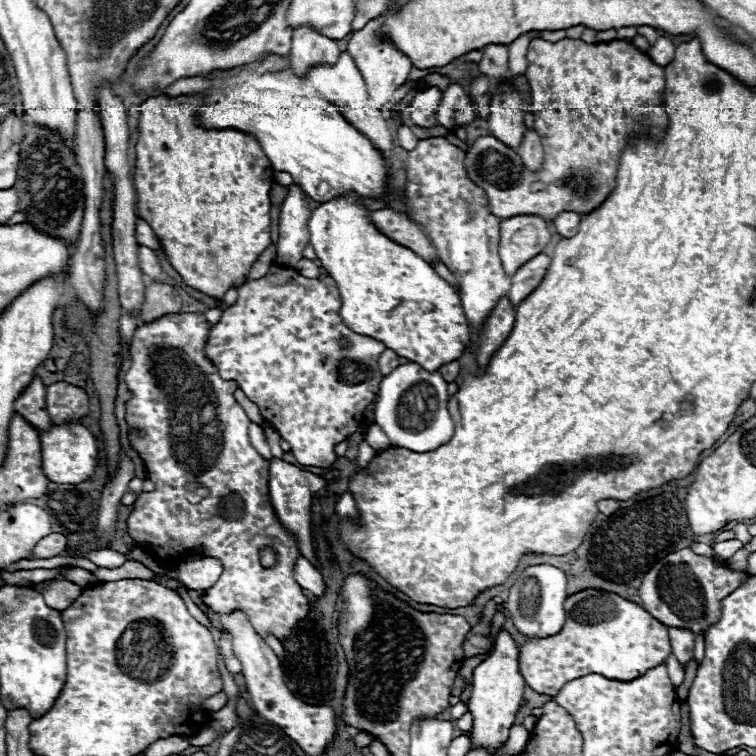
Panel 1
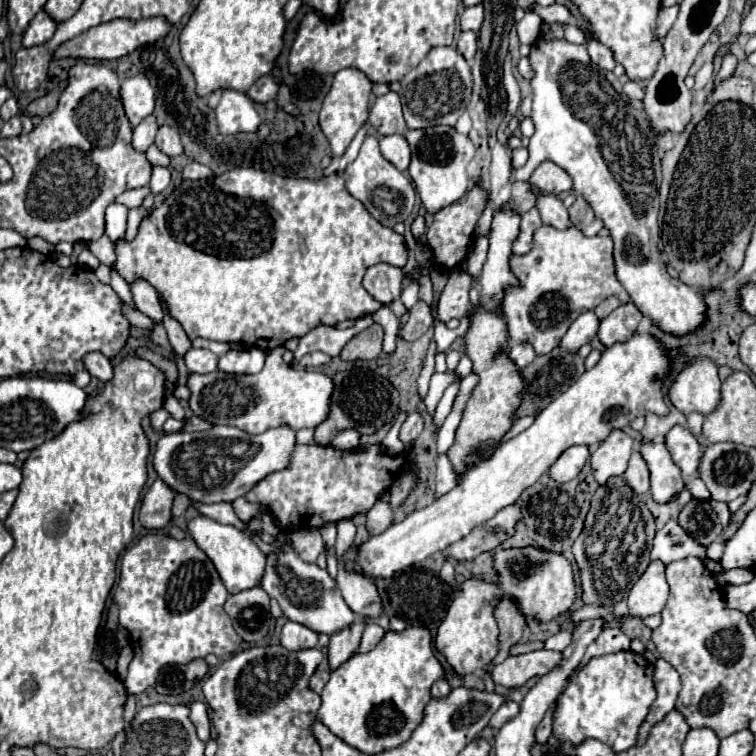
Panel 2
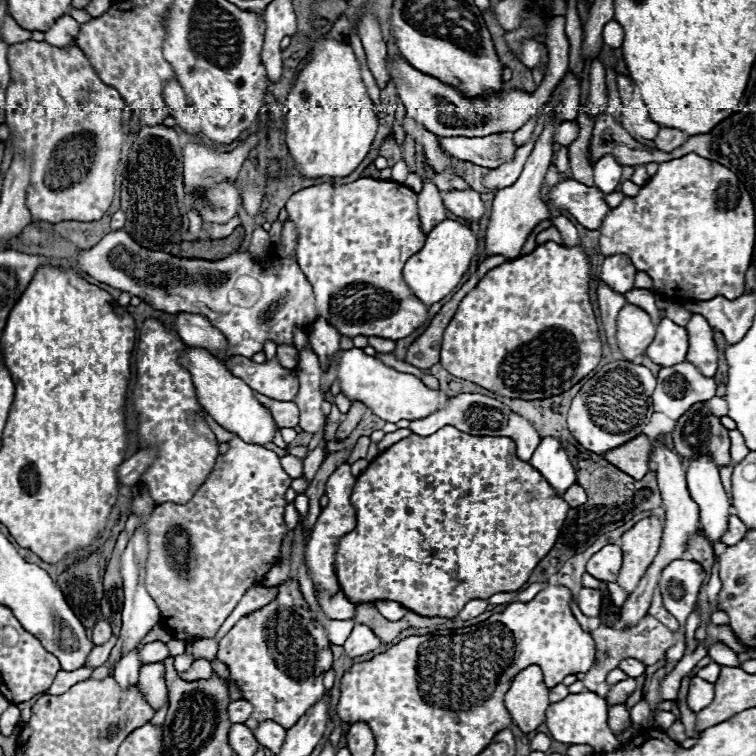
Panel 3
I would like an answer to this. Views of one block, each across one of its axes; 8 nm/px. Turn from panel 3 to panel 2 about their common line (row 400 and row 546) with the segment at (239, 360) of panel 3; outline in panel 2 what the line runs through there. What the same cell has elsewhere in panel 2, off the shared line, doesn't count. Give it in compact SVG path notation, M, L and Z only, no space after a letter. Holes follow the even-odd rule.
M282 546L280 554L270 554L268 556L268 564L266 564L266 572L264 572L264 580L262 580L262 588L266 590L268 596L276 598L282 614L298 624L304 624L306 628L318 632L318 634L338 634L340 630L352 626L358 616L346 606L336 582L330 578L330 574L322 568L318 568L316 564L308 564L304 560L300 560L300 556L294 552L292 546Z

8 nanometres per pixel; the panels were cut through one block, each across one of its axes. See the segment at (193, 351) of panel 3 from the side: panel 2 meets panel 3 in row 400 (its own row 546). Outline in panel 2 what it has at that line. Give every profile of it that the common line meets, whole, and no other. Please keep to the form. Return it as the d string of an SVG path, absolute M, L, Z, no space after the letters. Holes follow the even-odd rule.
M196 516L190 524L190 534L196 540L196 544L206 552L206 556L214 562L226 590L230 594L238 594L242 590L250 590L260 586L260 580L264 576L266 570L266 554L256 546L256 542L246 536L244 532L240 532L234 526L224 526L220 522L214 522L206 516Z

